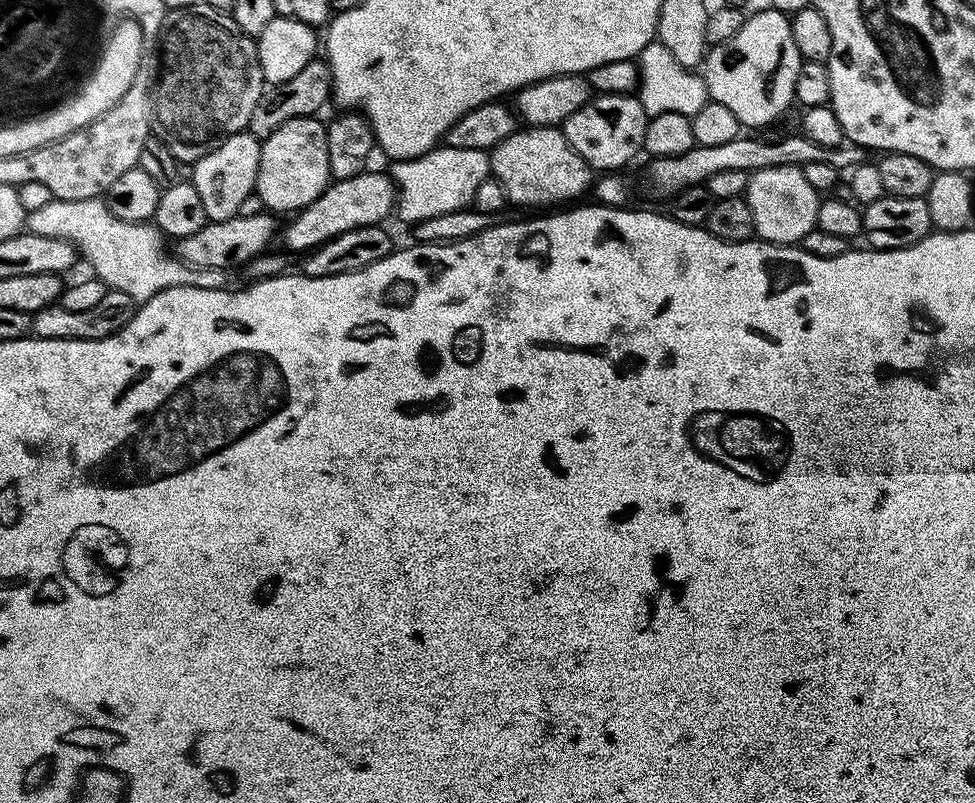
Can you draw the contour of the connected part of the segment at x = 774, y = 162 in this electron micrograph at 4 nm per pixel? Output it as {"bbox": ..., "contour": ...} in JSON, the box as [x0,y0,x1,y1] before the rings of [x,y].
{"bbox":[644,134,867,201],"contour":[[[741,134],[734,142],[726,142],[726,146],[699,146],[692,148],[678,158],[652,158],[644,168],[644,192],[656,200],[667,201],[678,195],[684,188],[692,184],[703,184],[718,170],[742,170],[749,174],[761,172],[764,168],[799,168],[803,169],[810,162],[830,162],[830,166],[841,170],[851,170],[865,163],[867,151],[854,144],[845,143],[838,148],[818,146],[818,142],[810,142],[802,134],[784,136],[781,140],[759,140],[756,134]]]}

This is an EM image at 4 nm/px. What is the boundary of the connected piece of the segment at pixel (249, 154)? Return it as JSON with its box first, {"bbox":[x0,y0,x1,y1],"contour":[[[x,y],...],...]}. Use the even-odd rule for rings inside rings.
{"bbox":[190,130,261,221],"contour":[[[245,130],[226,138],[226,142],[191,165],[190,183],[202,197],[202,207],[205,208],[209,221],[229,220],[240,215],[243,200],[256,190],[260,145],[261,141]]]}

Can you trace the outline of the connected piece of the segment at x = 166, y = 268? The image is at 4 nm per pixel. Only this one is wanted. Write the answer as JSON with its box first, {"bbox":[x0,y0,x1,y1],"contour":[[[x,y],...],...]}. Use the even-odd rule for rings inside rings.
{"bbox":[27,199,229,302],"contour":[[[103,199],[95,200],[54,200],[46,202],[46,206],[27,213],[27,231],[34,234],[42,234],[42,238],[62,238],[76,247],[77,253],[93,268],[95,279],[101,280],[108,285],[113,292],[130,294],[137,302],[143,302],[154,298],[154,294],[162,294],[162,290],[171,288],[228,288],[229,273],[225,270],[210,270],[209,268],[192,268],[184,264],[171,251],[164,249],[165,237],[151,223],[131,224],[122,222],[110,214],[110,210],[103,202]]]}

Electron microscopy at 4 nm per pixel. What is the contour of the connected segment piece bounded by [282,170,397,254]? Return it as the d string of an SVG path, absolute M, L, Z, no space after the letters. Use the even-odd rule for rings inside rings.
M366 170L354 178L332 180L328 189L318 194L318 198L310 202L310 206L295 213L289 219L292 221L282 228L282 240L284 236L284 244L289 248L287 251L307 254L318 245L325 244L327 240L338 238L338 234L346 234L346 230L371 224L383 225L384 219L388 215L392 216L397 207L397 187L387 171L372 171Z

